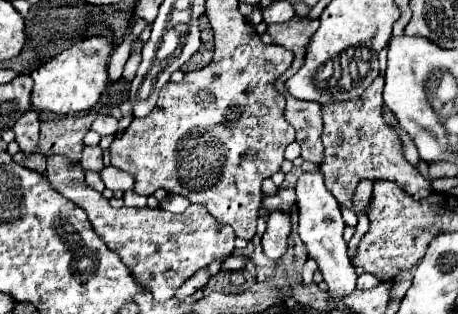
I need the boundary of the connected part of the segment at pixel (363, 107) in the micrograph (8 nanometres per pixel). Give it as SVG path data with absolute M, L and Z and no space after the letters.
M378 76L358 98L346 102L328 102L322 106L324 160L320 164L320 172L324 174L326 188L338 200L338 204L350 208L352 212L356 186L366 178L372 182L392 180L416 200L424 200L432 192L430 182L418 172L418 168L408 164L400 138L382 118L382 88L384 78Z

